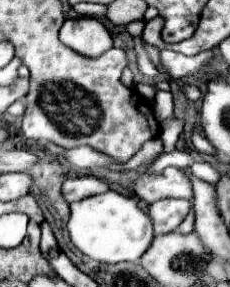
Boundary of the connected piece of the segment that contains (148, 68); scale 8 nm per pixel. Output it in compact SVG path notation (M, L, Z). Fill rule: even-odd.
M137 35L137 37L133 37L133 39L135 39L135 51L137 51L139 71L141 71L143 75L147 75L147 77L157 77L157 75L159 75L159 71L157 71L157 69L155 69L155 65L149 61L149 57L147 57L147 53L145 53L143 45L141 45L141 37Z

